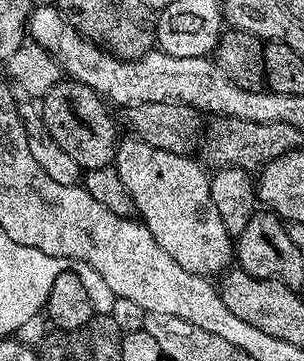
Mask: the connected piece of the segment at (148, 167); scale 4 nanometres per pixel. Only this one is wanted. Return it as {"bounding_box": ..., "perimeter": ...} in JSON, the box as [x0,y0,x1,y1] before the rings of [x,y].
{"bounding_box":[112,137,236,277],"perimeter":[[[126,137],[123,143],[121,140],[117,144],[112,165],[132,197],[135,212],[139,216],[142,214],[141,222],[152,233],[156,245],[160,245],[160,249],[164,249],[164,253],[168,253],[168,257],[172,257],[172,261],[180,265],[180,269],[188,269],[188,273],[196,273],[203,277],[214,277],[214,274],[217,276],[231,266],[236,255],[236,243],[224,229],[220,213],[216,213],[216,205],[212,205],[210,175],[204,170],[201,162],[193,163],[192,160],[190,155],[168,153],[139,139]]]}

